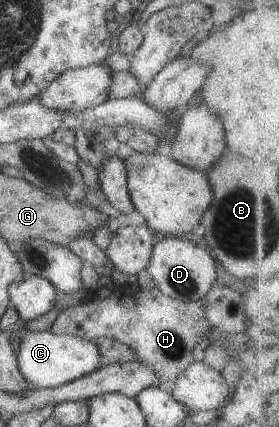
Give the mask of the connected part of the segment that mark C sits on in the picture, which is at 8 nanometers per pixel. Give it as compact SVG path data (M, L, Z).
M28 331L21 341L17 353L17 362L22 375L34 388L55 388L88 375L101 367L101 353L91 340L68 334L54 335L49 331Z

